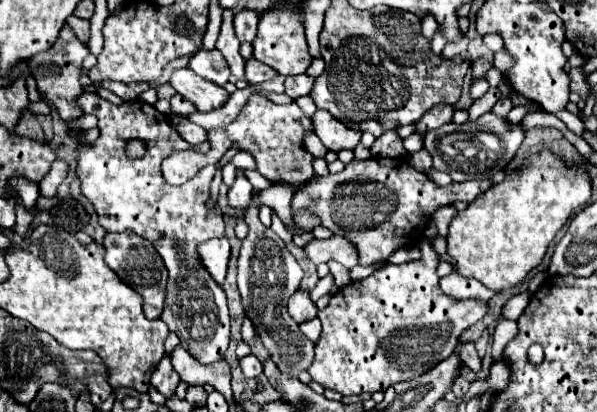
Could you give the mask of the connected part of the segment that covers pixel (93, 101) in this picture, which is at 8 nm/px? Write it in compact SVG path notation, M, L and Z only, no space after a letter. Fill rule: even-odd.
M84 92L78 98L78 106L84 112L94 114L100 128L100 138L94 144L78 146L78 178L82 184L82 194L96 208L100 226L106 232L132 230L152 242L170 272L166 286L166 304L160 318L166 322L170 332L178 334L180 346L184 346L198 362L218 362L228 350L230 342L226 294L216 282L212 282L212 276L204 270L196 254L196 246L200 242L224 236L224 220L220 208L206 208L216 166L202 168L192 180L182 186L170 186L162 178L160 170L162 160L172 152L192 148L206 154L210 150L208 142L190 146L170 126L170 118L166 114L160 114L154 106L142 100L114 106L98 94ZM134 138L150 142L150 152L140 158L128 158L126 144Z

